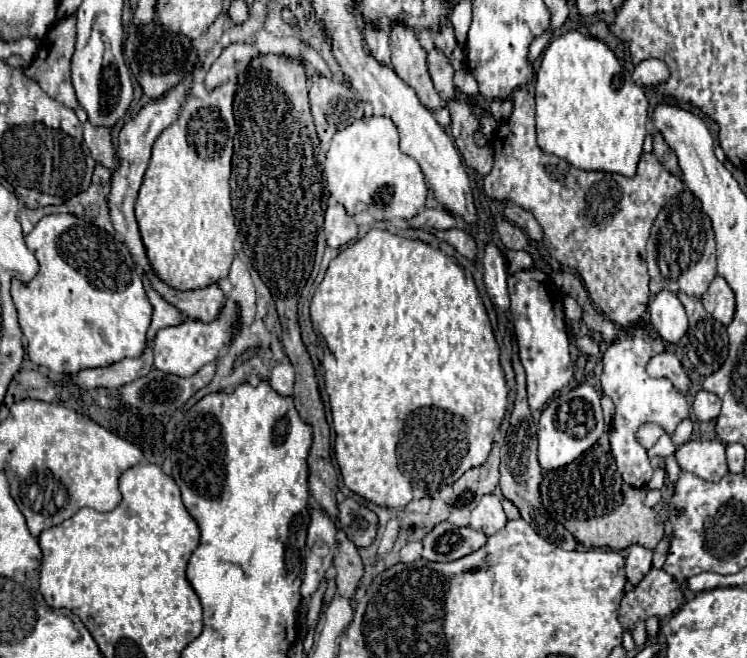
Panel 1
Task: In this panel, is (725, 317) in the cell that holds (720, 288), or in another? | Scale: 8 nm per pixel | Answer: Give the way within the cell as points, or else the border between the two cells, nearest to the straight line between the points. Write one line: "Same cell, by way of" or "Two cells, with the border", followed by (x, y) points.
Same cell, by way of (721, 300)

